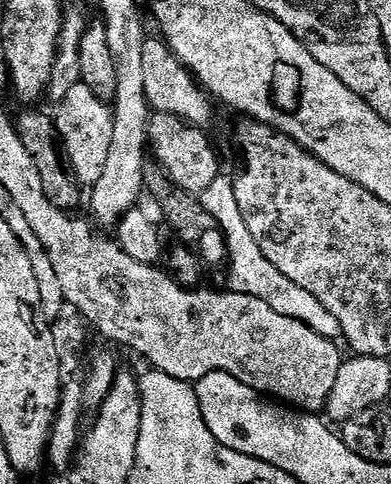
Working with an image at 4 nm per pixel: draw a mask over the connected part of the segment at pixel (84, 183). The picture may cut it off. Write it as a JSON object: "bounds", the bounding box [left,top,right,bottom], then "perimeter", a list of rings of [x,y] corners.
{"bounds":[56,84,115,188],"perimeter":[[[87,84],[73,86],[63,113],[56,115],[56,122],[63,138],[64,153],[82,187],[92,188],[106,176],[115,142],[115,117],[112,107],[95,95],[94,89]]]}

